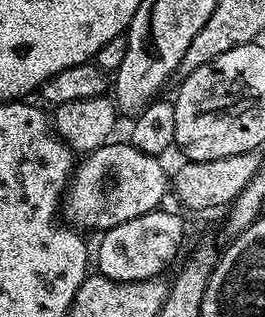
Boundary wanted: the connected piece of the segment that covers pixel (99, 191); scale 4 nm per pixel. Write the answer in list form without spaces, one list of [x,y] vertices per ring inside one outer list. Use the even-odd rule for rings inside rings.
[[[112,141],[88,154],[70,178],[62,202],[62,214],[72,226],[102,233],[139,215],[153,212],[169,191],[169,173],[158,157],[139,151],[130,142]]]

